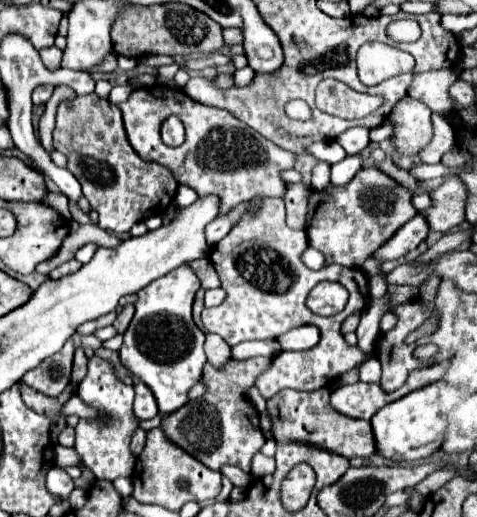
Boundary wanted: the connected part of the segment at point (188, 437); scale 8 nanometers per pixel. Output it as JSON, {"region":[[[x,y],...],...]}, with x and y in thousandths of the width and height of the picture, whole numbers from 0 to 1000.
{"region":[[[537,689],[520,696],[482,692],[465,712],[432,700],[423,735],[432,743],[428,766],[415,774],[398,774],[386,789],[361,797],[340,812],[348,843],[386,867],[394,878],[415,886],[440,909],[461,909],[470,897],[486,897],[524,913],[524,894],[537,874],[553,863],[558,847],[545,832],[545,801],[532,781],[516,770],[516,754],[532,743],[537,727],[549,723],[566,708],[566,692]]]}

